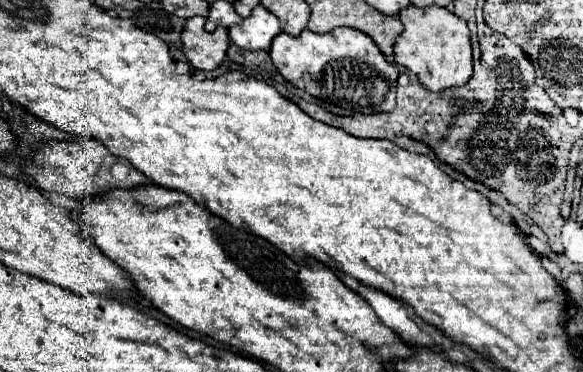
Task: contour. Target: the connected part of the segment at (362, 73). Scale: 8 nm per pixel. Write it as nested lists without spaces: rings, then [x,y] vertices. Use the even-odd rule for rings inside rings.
[[[340,27],[340,29],[332,29],[324,35],[304,29],[298,37],[290,37],[288,33],[280,33],[272,41],[270,57],[286,81],[290,81],[294,87],[298,87],[298,89],[302,89],[302,91],[310,93],[312,97],[322,99],[326,103],[332,103],[332,105],[338,105],[342,109],[356,111],[356,113],[390,113],[396,107],[398,67],[388,63],[386,57],[382,55],[382,51],[374,45],[374,41],[358,29]]]

